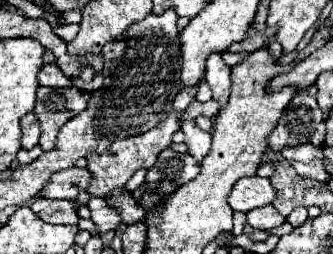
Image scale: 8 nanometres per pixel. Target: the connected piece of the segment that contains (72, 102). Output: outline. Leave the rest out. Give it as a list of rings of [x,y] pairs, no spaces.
[[[75,86],[55,90],[55,88],[39,88],[37,92],[37,104],[35,104],[35,116],[41,126],[41,138],[39,146],[43,150],[51,150],[55,146],[55,136],[59,128],[77,116],[81,110],[87,108],[89,96],[79,92]]]

